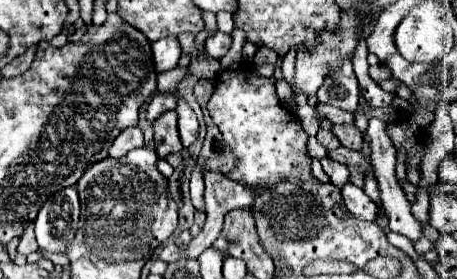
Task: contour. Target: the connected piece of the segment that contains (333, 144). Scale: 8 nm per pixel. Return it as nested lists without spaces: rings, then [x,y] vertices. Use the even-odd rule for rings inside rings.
[[[319,129],[319,133],[317,133],[317,141],[319,141],[321,145],[325,145],[327,151],[333,151],[333,149],[339,147],[339,139],[337,139],[331,131],[325,131],[325,129]]]

